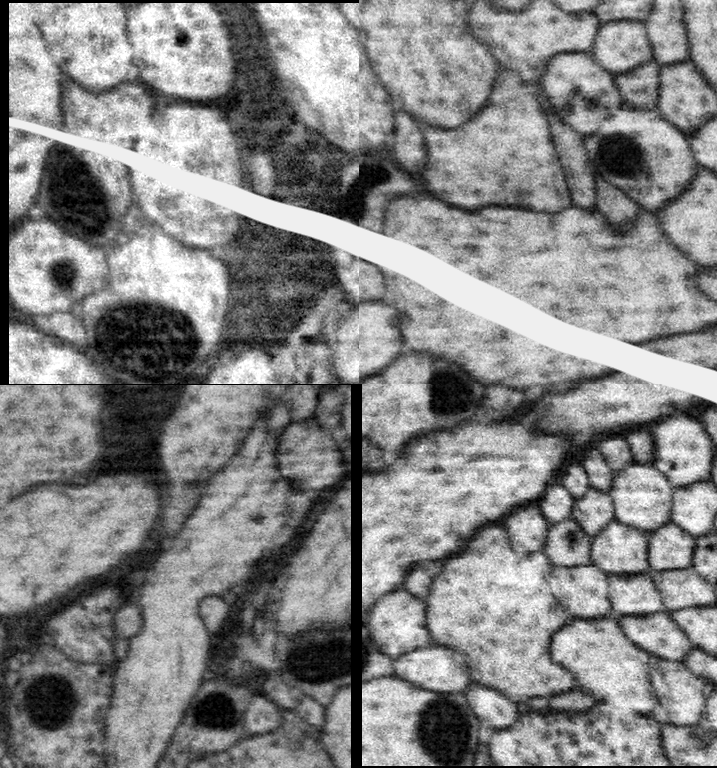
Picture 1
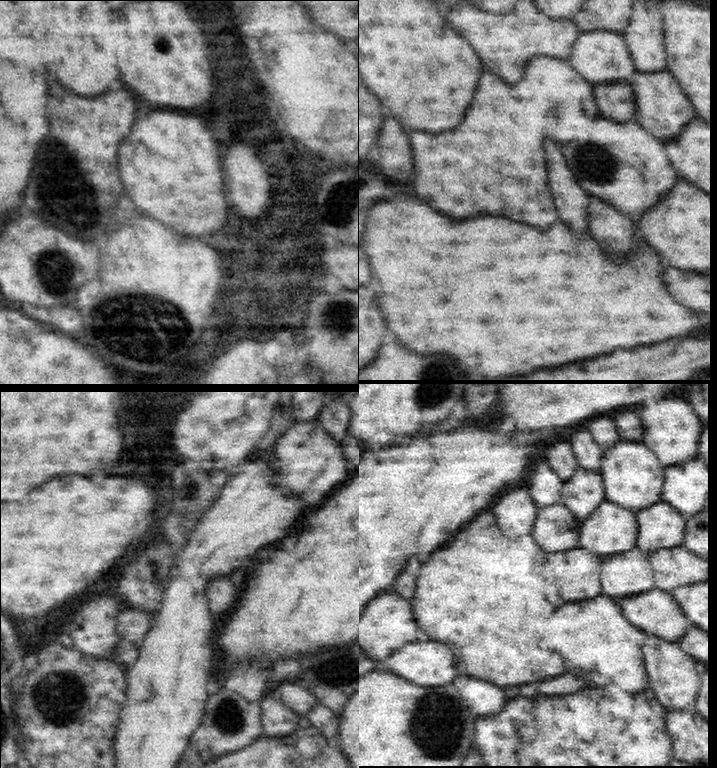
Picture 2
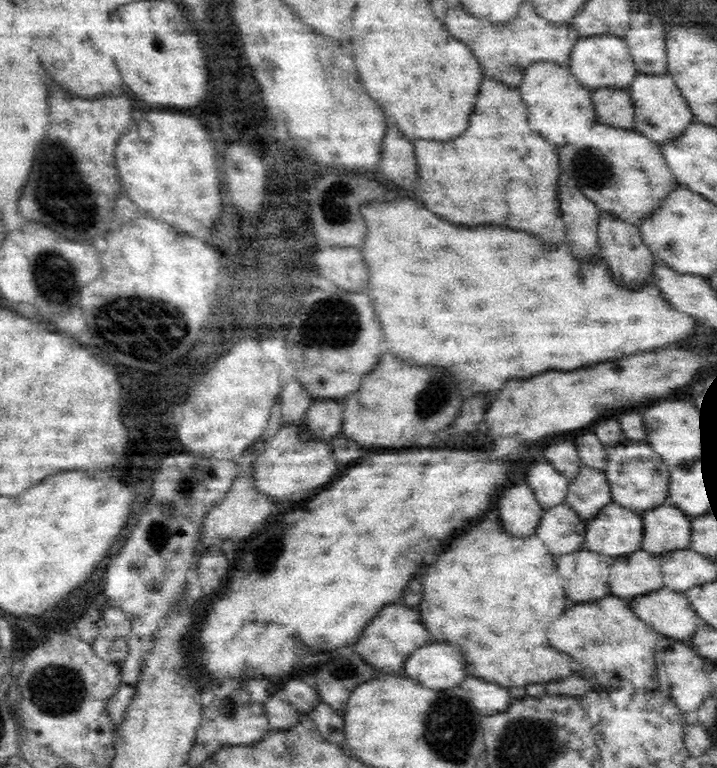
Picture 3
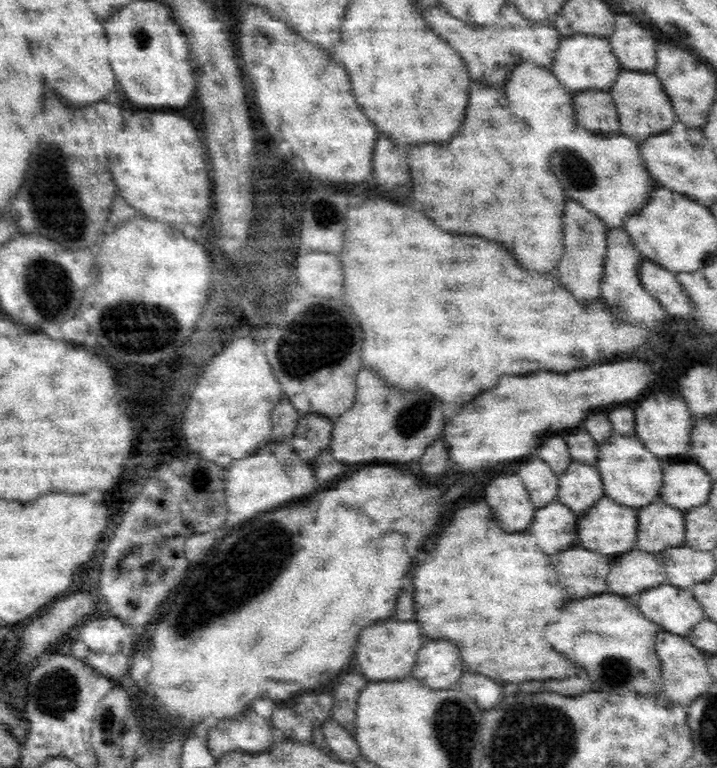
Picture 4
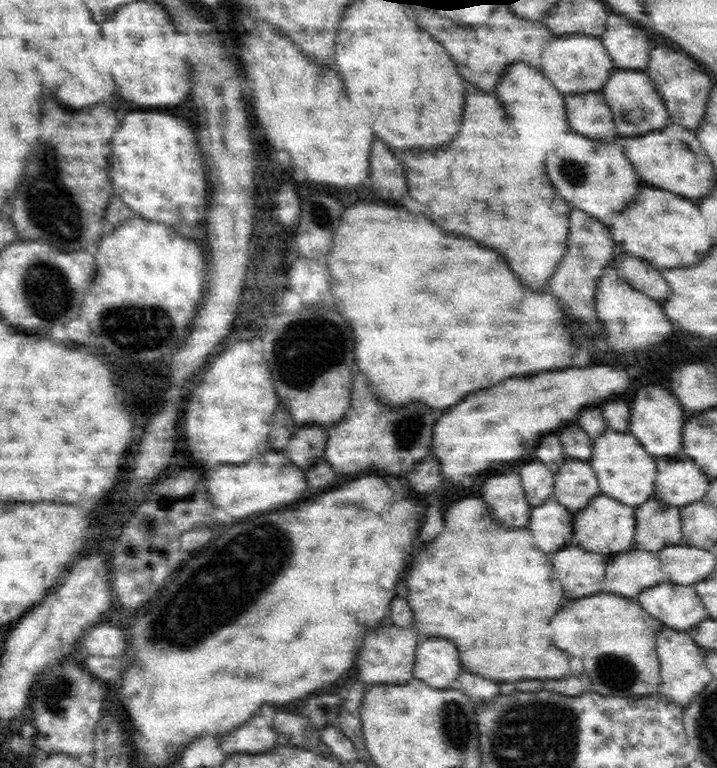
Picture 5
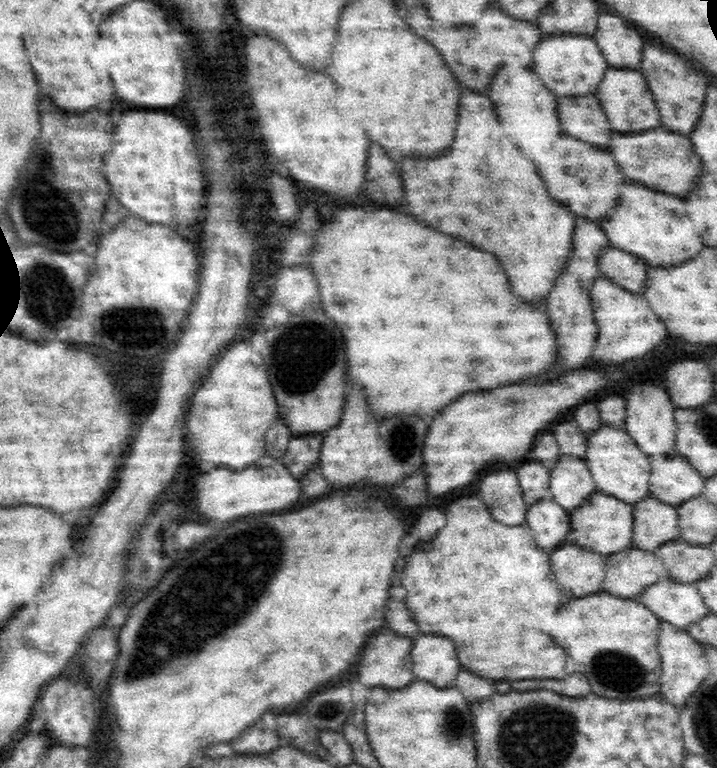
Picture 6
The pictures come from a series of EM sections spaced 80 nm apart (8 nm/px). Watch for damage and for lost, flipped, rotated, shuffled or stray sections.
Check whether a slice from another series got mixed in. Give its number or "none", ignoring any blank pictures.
none

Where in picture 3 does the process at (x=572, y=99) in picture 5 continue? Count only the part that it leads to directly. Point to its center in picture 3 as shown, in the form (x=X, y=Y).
(x=616, y=106)

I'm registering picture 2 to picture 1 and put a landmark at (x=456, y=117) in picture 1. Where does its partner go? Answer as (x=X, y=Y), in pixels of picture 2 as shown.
(x=447, y=116)

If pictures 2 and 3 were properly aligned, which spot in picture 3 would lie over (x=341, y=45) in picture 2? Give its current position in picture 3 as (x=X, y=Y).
(x=342, y=45)

